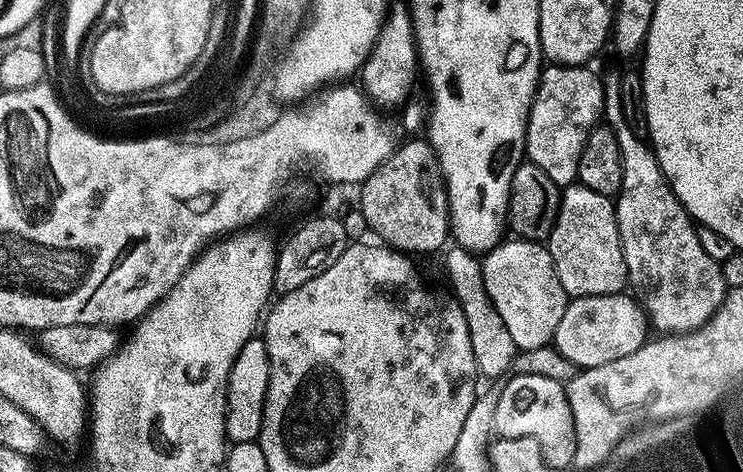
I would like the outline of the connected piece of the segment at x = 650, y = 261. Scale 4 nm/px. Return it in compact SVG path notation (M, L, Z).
M622 151L622 186L615 197L616 221L622 242L622 254L626 258L628 284L641 305L650 313L651 325L662 334L693 332L701 328L715 313L724 299L726 285L721 265L698 242L697 225L682 206L682 202L668 185L662 174L662 166L653 155L647 157L648 164L632 164L631 152Z

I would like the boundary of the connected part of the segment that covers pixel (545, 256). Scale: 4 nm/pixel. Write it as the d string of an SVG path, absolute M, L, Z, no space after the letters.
M511 239L497 244L483 257L485 288L502 316L502 322L510 330L517 349L549 347L558 330L558 322L562 322L562 314L568 309L569 294L562 286L552 256L543 243Z

